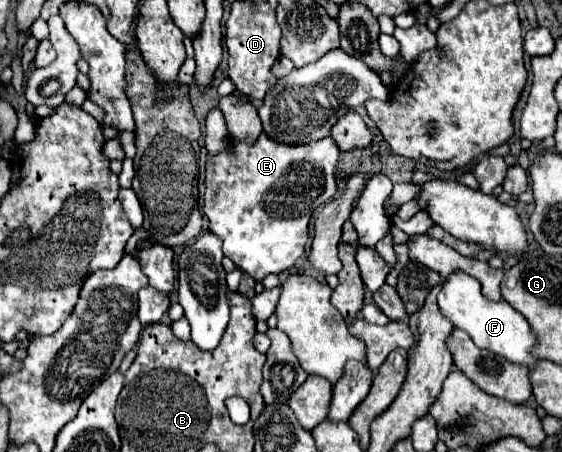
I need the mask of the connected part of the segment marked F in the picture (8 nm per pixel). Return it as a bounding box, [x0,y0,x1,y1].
[438,272,538,368]

